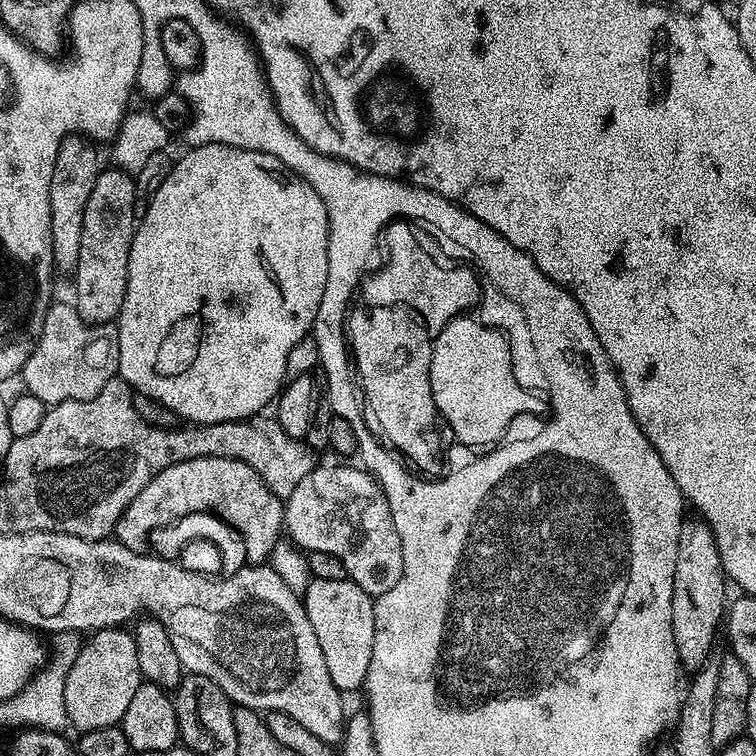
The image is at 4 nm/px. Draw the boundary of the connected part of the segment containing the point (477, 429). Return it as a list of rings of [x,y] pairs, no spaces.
[[[457,314],[444,325],[432,342],[430,358],[430,390],[439,419],[452,431],[452,436],[460,444],[469,444],[476,450],[500,444],[502,434],[510,428],[510,422],[525,411],[535,411],[543,415],[543,395],[523,388],[514,376],[511,362],[511,350],[508,341],[499,331],[488,328],[479,319],[471,320],[468,314]]]

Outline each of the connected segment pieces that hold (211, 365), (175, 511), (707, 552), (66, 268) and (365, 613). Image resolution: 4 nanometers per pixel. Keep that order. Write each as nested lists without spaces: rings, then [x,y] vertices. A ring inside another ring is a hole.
[[[207,144],[189,147],[188,153],[172,165],[170,174],[148,198],[148,209],[139,217],[136,233],[130,246],[130,262],[126,278],[126,298],[120,315],[114,323],[118,334],[119,379],[125,380],[133,393],[141,392],[174,410],[181,421],[189,425],[217,424],[231,420],[246,420],[263,413],[264,408],[279,397],[284,385],[286,360],[290,350],[311,333],[312,323],[322,303],[322,290],[326,290],[328,265],[328,211],[318,198],[314,186],[294,175],[286,165],[270,154],[254,150],[231,148],[225,144]]]
[[[194,458],[166,466],[142,489],[142,494],[126,506],[114,529],[114,539],[126,550],[147,553],[148,535],[156,527],[166,527],[183,516],[199,512],[213,513],[244,539],[246,560],[249,565],[263,564],[271,557],[274,546],[281,540],[284,527],[285,501],[268,489],[266,482],[246,466],[246,462],[234,458]]]
[[[686,518],[678,534],[678,562],[674,562],[672,595],[674,642],[685,669],[700,668],[704,659],[713,653],[712,642],[716,630],[719,626],[721,629],[721,622],[726,616],[724,584],[726,585],[726,577],[722,558],[718,554],[718,542],[714,542],[710,526],[701,518]]]
[[[69,138],[62,142],[54,162],[54,175],[50,178],[50,234],[55,271],[75,273],[78,266],[78,249],[82,247],[82,214],[86,214],[86,201],[94,182],[100,177],[102,163],[93,145],[82,138]]]
[[[312,580],[302,593],[306,618],[310,618],[310,626],[314,626],[314,635],[322,646],[322,655],[326,658],[326,670],[330,670],[330,682],[342,694],[348,694],[355,688],[363,689],[368,679],[370,658],[374,654],[374,600],[362,590],[362,586],[353,580]]]

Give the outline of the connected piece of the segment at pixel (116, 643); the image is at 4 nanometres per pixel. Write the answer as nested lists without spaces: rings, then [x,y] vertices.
[[[123,627],[95,629],[81,643],[78,658],[64,679],[64,701],[69,725],[77,733],[119,725],[134,698],[142,677],[138,670],[135,635]]]

